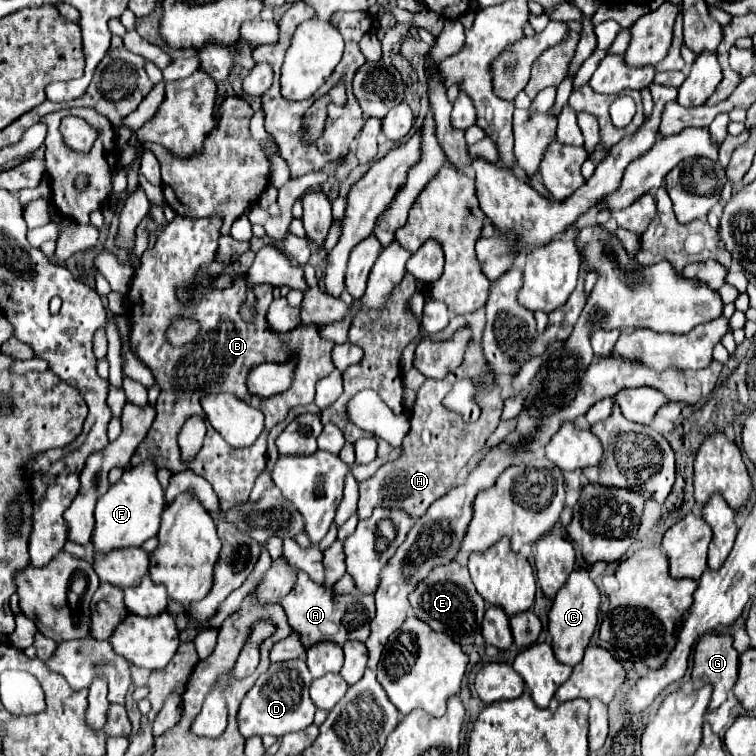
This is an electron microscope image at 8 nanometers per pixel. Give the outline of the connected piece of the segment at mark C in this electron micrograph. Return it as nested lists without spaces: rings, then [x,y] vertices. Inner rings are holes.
[[[574,570],[568,578],[568,582],[560,588],[560,592],[554,598],[554,604],[548,614],[548,632],[552,638],[552,650],[558,662],[576,666],[582,662],[584,650],[590,642],[590,636],[596,630],[598,622],[598,606],[600,606],[600,592],[596,584],[590,580],[586,570]]]

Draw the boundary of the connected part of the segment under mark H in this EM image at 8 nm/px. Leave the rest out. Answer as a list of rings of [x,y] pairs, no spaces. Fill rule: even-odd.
[[[472,338],[466,346],[464,360],[456,370],[452,370],[442,380],[424,382],[414,402],[414,410],[410,416],[412,428],[404,436],[402,454],[394,462],[380,466],[372,478],[360,482],[360,500],[358,500],[360,518],[370,518],[372,510],[378,506],[400,508],[410,516],[420,518],[434,500],[442,498],[458,482],[460,472],[464,470],[468,460],[484,446],[486,438],[496,430],[500,422],[504,398],[502,398],[502,390],[494,384],[494,378],[496,376],[492,374],[488,362],[484,362],[480,344]],[[462,378],[472,378],[472,382],[484,386],[484,390],[476,394],[476,404],[480,406],[480,418],[476,422],[464,422],[460,414],[448,410],[442,404],[444,396],[448,394],[448,390],[452,390],[454,382]]]

